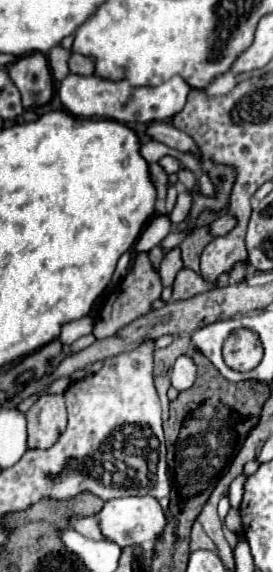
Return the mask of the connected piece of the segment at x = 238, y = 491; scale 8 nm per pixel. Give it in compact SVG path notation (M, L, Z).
M239 475L239 477L231 483L231 487L229 487L229 501L231 501L231 507L233 507L233 509L237 509L239 503L241 503L241 497L243 497L243 481L245 481L245 477Z

